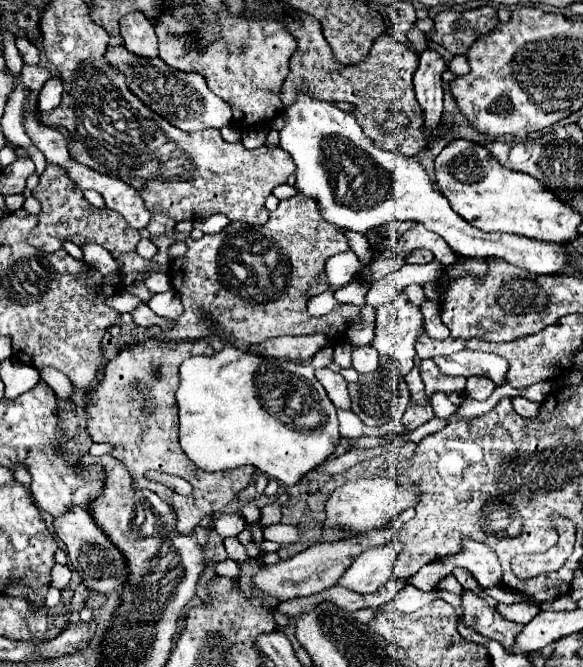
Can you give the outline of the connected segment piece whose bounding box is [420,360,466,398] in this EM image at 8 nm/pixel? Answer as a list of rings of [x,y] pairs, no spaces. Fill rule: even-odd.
[[[422,360],[420,376],[422,376],[422,382],[424,382],[428,398],[432,398],[432,394],[438,392],[438,390],[442,390],[442,392],[450,390],[450,392],[462,394],[464,386],[466,386],[466,378],[464,376],[444,376],[438,370],[434,360]]]

